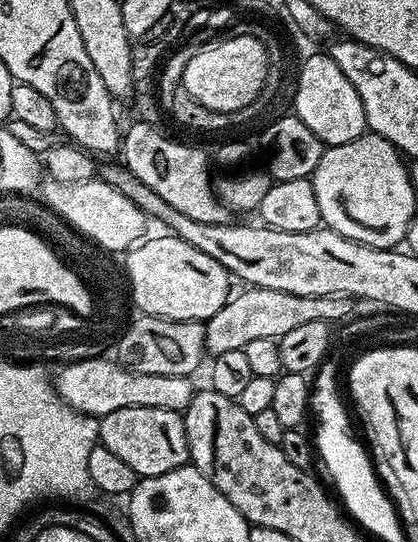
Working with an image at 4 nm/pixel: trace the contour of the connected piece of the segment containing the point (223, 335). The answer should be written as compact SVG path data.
M247 287L244 290L244 293L236 292L225 303L225 307L217 311L217 315L213 315L205 322L208 354L244 349L253 339L278 339L285 335L285 331L293 331L293 327L301 327L305 323L318 321L334 323L341 320L346 315L347 308L353 305L352 298L349 297L306 297L254 287Z

